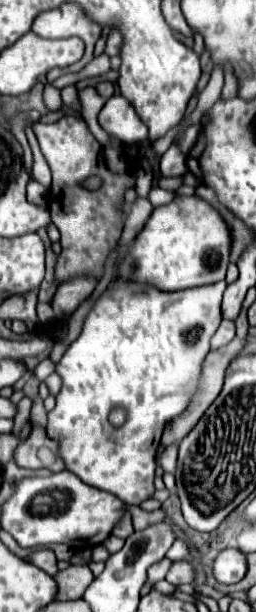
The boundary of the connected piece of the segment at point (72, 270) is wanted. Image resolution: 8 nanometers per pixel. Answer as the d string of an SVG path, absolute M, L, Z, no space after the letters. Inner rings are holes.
M69 116L53 124L35 124L35 134L41 152L51 168L53 184L49 188L47 206L51 212L51 222L61 232L61 254L55 268L57 282L65 282L79 274L103 274L103 262L107 254L117 246L123 230L121 202L127 186L133 186L133 174L113 174L103 162L101 144L89 132L85 120ZM89 176L101 178L101 188L87 190L83 182Z

